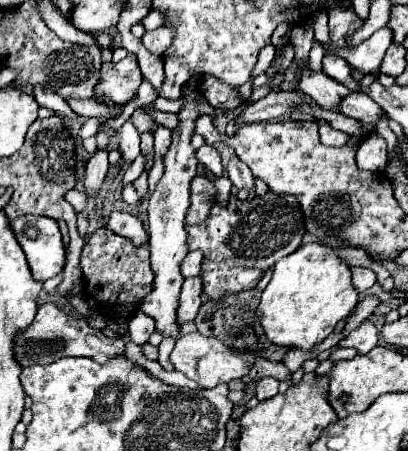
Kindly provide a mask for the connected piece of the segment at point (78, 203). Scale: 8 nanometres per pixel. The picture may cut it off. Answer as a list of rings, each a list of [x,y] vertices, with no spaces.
[[[70,189],[68,191],[68,203],[76,209],[76,213],[80,213],[84,207],[86,207],[86,195],[82,193],[82,191],[78,191],[78,189]]]

